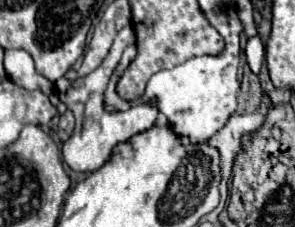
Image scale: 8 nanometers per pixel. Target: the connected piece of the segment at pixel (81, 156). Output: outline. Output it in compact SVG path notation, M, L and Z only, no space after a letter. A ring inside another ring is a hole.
M124 27L116 39L114 39L114 45L108 53L108 57L100 63L100 67L96 67L90 75L78 79L82 81L82 85L86 85L90 89L90 97L84 105L84 123L82 123L82 137L80 137L80 123L76 123L76 129L72 133L72 137L68 141L62 143L62 159L64 163L72 169L72 171L80 171L80 173L92 173L96 169L102 167L102 163L106 159L110 159L112 155L112 149L116 147L116 143L126 143L130 137L142 133L142 131L148 131L156 117L158 117L158 111L154 107L154 103L144 103L144 105L138 105L138 107L130 107L128 111L120 111L120 113L106 113L104 111L104 89L108 85L108 79L112 75L112 71L116 69L120 57L122 57L122 51L132 45L136 41L134 37L134 31L132 27Z

